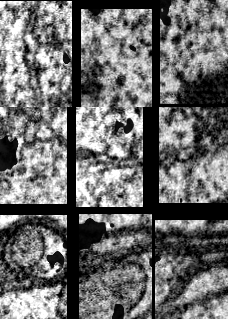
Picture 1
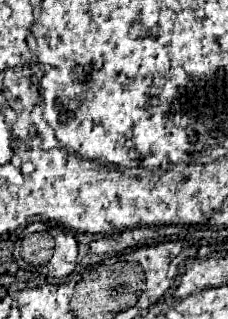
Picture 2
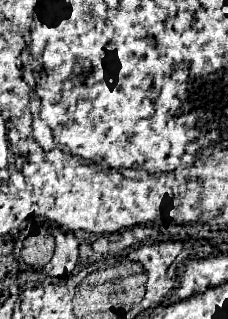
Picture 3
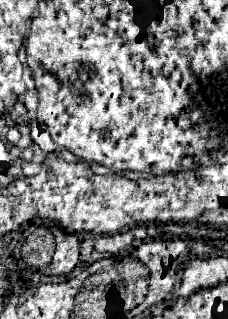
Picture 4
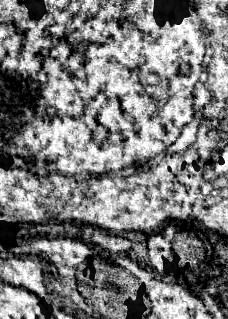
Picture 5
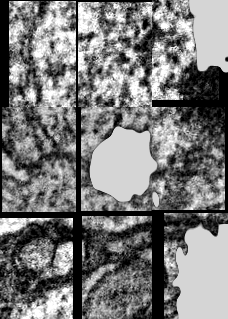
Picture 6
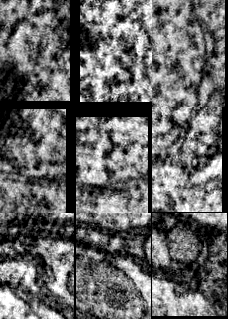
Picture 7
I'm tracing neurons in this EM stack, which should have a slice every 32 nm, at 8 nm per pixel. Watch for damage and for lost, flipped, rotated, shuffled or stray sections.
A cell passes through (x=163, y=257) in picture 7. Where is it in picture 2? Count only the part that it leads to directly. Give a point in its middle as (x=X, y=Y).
(x=62, y=262)

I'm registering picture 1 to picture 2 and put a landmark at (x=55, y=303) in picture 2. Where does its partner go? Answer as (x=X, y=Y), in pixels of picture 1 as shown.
(x=45, y=305)

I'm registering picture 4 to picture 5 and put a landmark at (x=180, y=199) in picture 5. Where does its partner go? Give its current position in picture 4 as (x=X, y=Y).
(x=47, y=199)

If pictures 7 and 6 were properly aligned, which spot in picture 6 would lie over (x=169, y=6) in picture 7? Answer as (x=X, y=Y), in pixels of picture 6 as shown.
(x=63, y=6)

